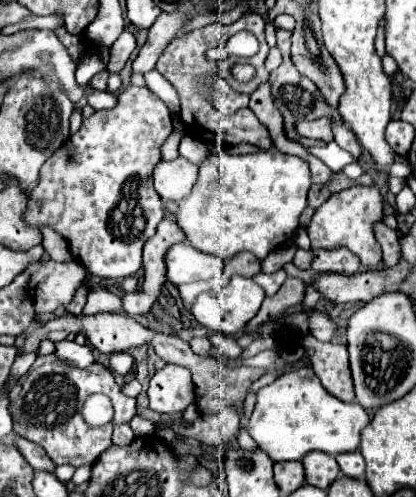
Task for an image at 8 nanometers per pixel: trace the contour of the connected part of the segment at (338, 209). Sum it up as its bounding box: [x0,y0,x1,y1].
[308,185,382,269]

